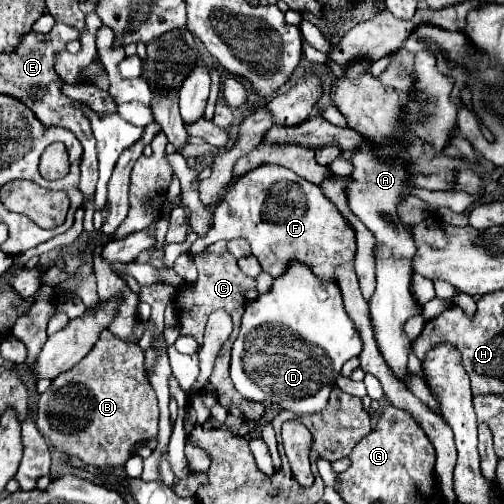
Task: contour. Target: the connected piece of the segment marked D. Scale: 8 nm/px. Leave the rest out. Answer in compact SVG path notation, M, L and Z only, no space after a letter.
M291 259L283 275L273 279L267 293L261 293L243 313L239 337L233 343L231 355L231 379L237 391L247 401L257 403L277 403L281 409L293 411L297 415L317 413L327 405L327 395L339 377L345 361L357 357L363 349L363 341L355 323L349 319L339 285L335 281L321 281L313 275L311 267L303 261Z

